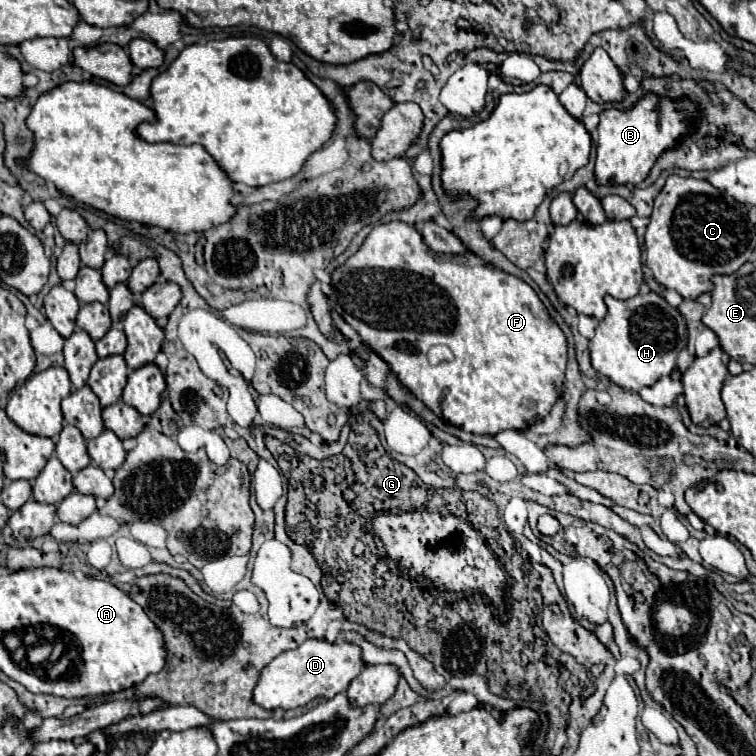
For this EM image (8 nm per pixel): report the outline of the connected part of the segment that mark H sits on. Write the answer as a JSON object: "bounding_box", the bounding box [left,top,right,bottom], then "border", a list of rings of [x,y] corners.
{"bounding_box":[589,292,687,392],"border":[[[655,292],[637,294],[629,300],[617,300],[613,296],[605,296],[605,304],[607,304],[607,316],[597,324],[595,336],[589,342],[593,368],[599,374],[607,376],[611,382],[633,392],[639,392],[643,386],[653,386],[661,376],[671,374],[679,352],[687,346],[687,324],[681,312]]]}

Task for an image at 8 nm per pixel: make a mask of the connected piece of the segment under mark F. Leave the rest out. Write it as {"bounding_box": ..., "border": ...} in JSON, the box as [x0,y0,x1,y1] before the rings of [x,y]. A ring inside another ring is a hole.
{"bounding_box":[329,222,567,434],"border":[[[389,222],[373,228],[373,232],[367,236],[361,250],[351,256],[343,268],[333,272],[333,296],[329,298],[331,308],[353,328],[359,332],[363,340],[367,340],[373,350],[389,364],[393,374],[399,378],[403,386],[407,386],[417,398],[425,402],[427,408],[431,408],[435,414],[439,412],[441,418],[449,424],[455,424],[467,432],[473,434],[495,434],[501,430],[521,430],[521,422],[533,424],[537,420],[543,420],[551,414],[551,408],[557,404],[557,396],[561,394],[561,386],[565,382],[565,366],[567,366],[567,338],[563,330],[557,326],[557,322],[549,316],[547,308],[539,300],[537,292],[525,284],[523,280],[493,268],[493,266],[469,266],[463,256],[449,256],[449,254],[435,254],[431,248],[425,248],[425,242],[421,240],[421,232],[417,232],[415,226],[409,226],[405,222]],[[435,344],[445,344],[453,352],[451,362],[441,362],[439,366],[431,366],[427,360],[427,352]]]}

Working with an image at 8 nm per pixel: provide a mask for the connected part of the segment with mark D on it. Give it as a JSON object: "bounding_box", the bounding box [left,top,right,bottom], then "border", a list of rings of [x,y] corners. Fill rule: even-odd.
{"bounding_box":[253,638,363,710],"border":[[[319,638],[305,640],[299,648],[281,652],[267,668],[263,668],[257,688],[253,690],[253,700],[267,710],[289,710],[305,706],[315,698],[333,698],[339,692],[345,692],[353,678],[359,676],[363,668],[361,648],[353,642],[327,642]]]}

